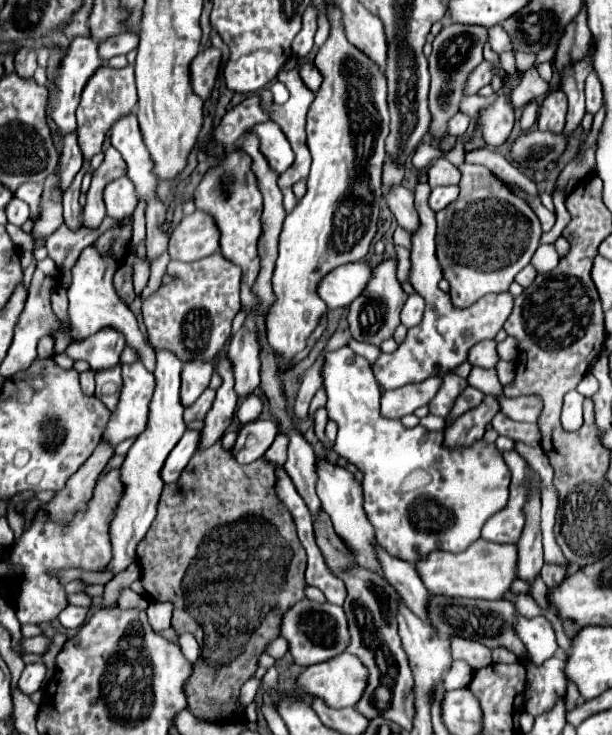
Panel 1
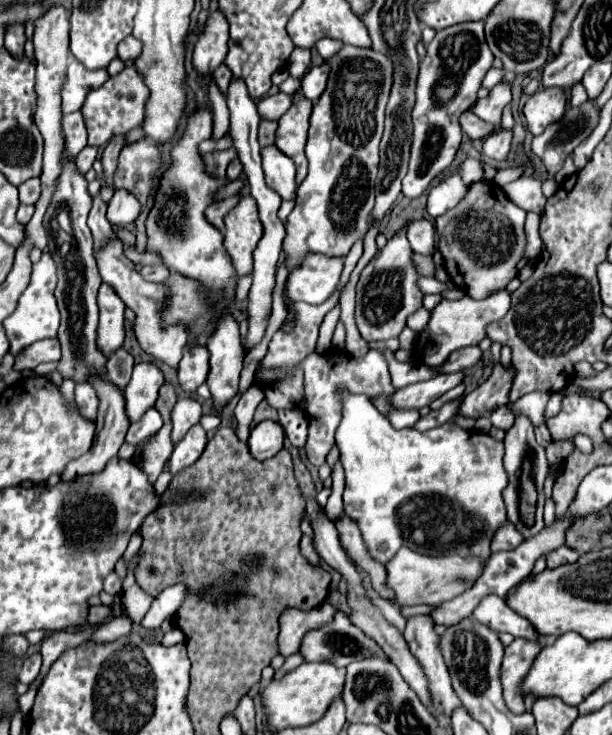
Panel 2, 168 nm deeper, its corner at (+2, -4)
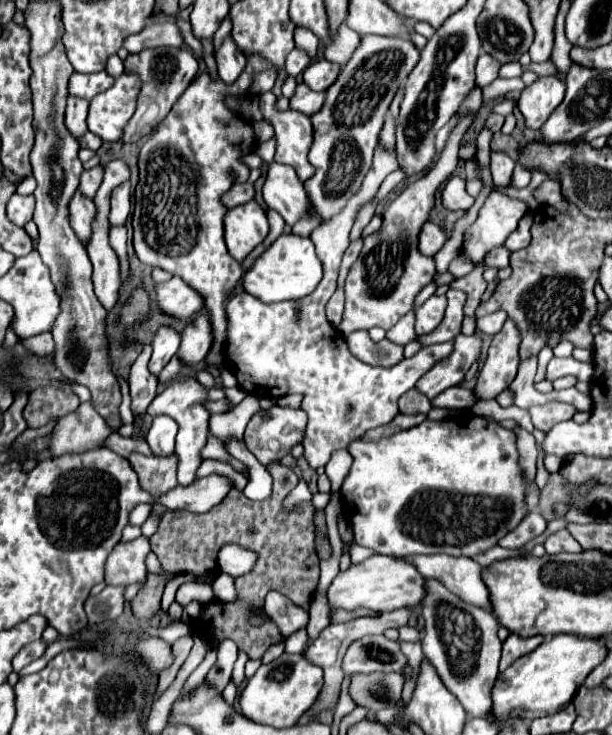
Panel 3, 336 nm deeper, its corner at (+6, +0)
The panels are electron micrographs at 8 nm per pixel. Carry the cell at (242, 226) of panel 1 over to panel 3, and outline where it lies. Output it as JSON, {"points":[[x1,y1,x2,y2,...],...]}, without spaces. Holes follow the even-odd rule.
{"points":[[256,201,228,209,224,217,224,231,230,255,242,263,254,251,254,247,266,239,270,231,266,209]]}

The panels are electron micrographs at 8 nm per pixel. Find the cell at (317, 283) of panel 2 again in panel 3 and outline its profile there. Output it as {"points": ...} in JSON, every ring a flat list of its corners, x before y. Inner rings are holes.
{"points":[[280,235,262,255,254,259,254,263,244,271,242,287,246,293,254,295,262,303,278,303,288,299,300,299,304,295,310,295,312,289,322,279,322,267,320,259,316,259,314,243,308,237,300,235]]}

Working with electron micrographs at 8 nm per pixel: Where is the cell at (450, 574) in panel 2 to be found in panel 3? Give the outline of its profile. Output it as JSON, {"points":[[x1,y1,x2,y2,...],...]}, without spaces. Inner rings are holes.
{"points":[[372,555,370,559,362,563,352,563,346,571,340,571,340,575,332,581,332,585,326,591,328,607,330,611,336,609,370,609,370,611,394,611,408,605,418,605,424,597,424,577,408,563,394,561,388,555]]}

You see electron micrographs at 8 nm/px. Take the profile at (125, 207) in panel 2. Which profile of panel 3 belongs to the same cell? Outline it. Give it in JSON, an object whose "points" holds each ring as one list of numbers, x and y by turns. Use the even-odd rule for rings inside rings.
{"points":[[122,183,112,191,110,199,110,225,124,225,130,215,130,183]]}

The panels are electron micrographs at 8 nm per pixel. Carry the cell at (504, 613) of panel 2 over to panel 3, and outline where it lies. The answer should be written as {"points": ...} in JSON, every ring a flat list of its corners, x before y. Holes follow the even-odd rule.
{"points":[[408,555,402,557,414,565,422,577,436,577,452,593,476,607,490,607,488,589,482,581,482,567,468,557,452,555]]}

